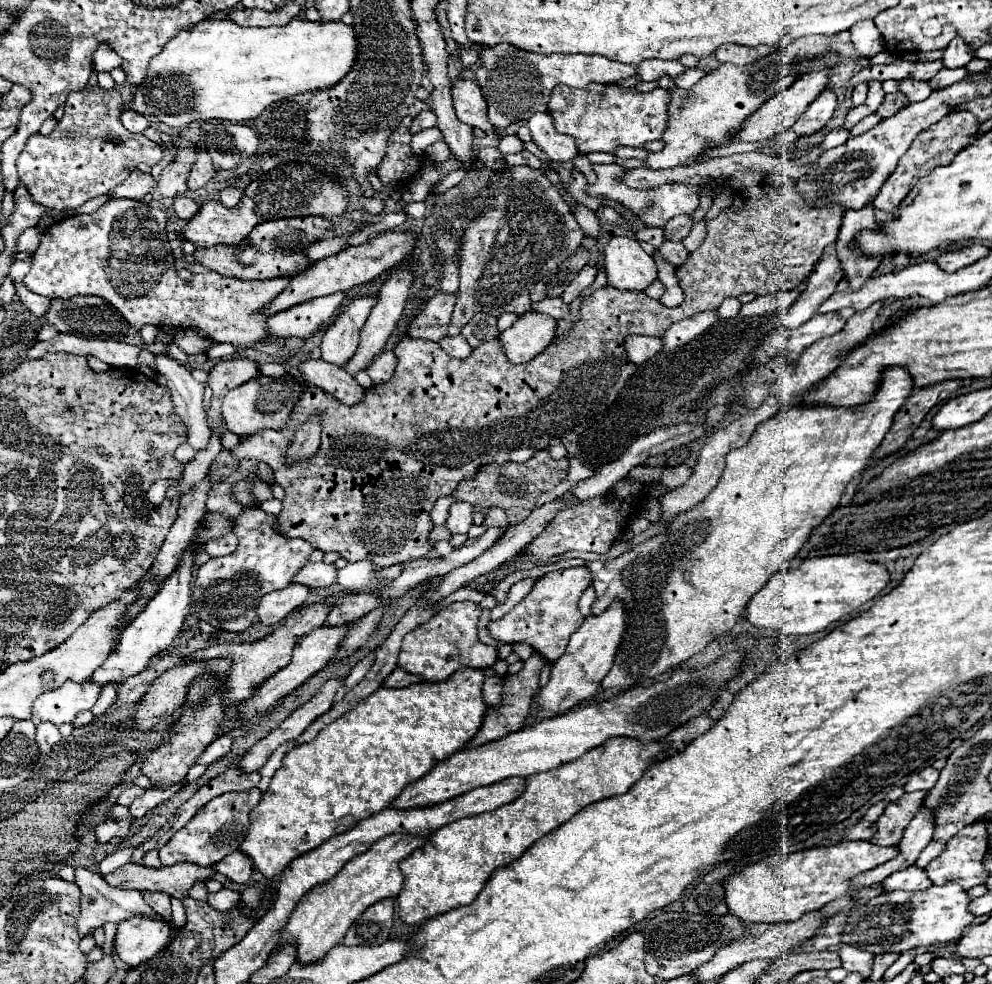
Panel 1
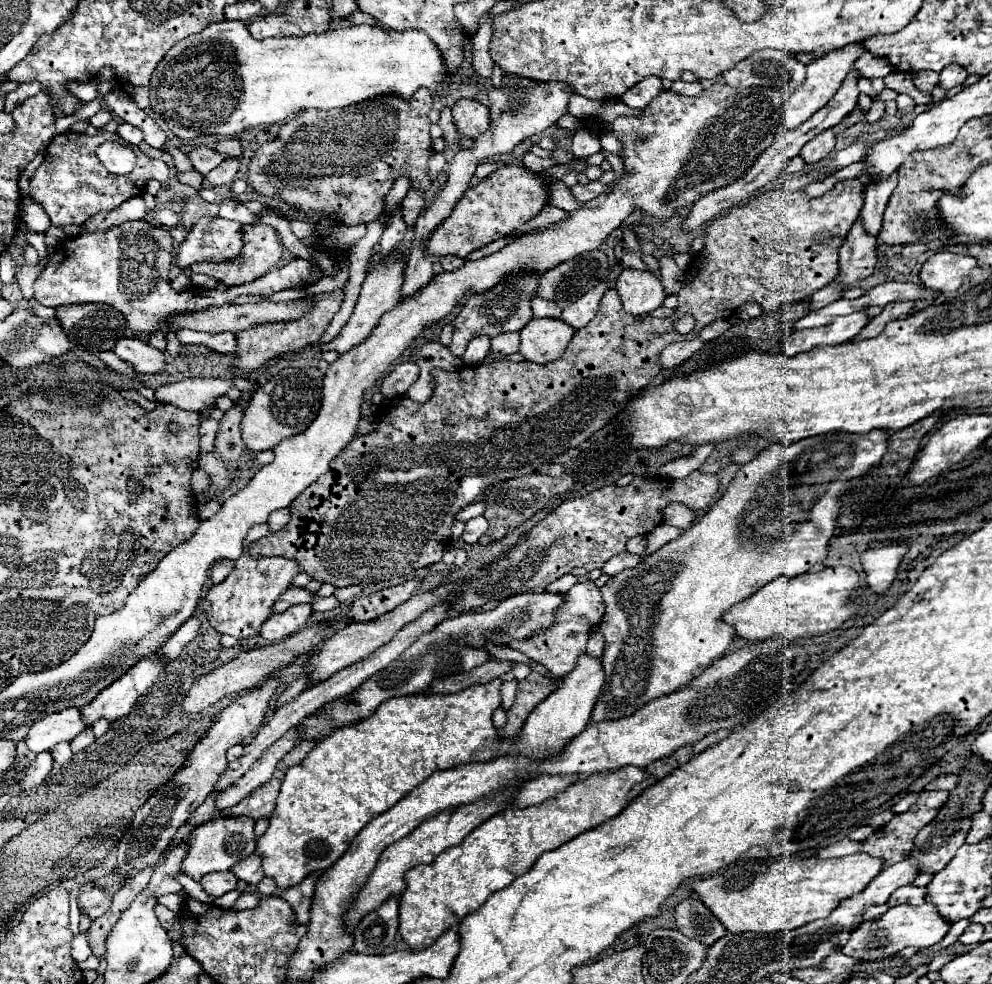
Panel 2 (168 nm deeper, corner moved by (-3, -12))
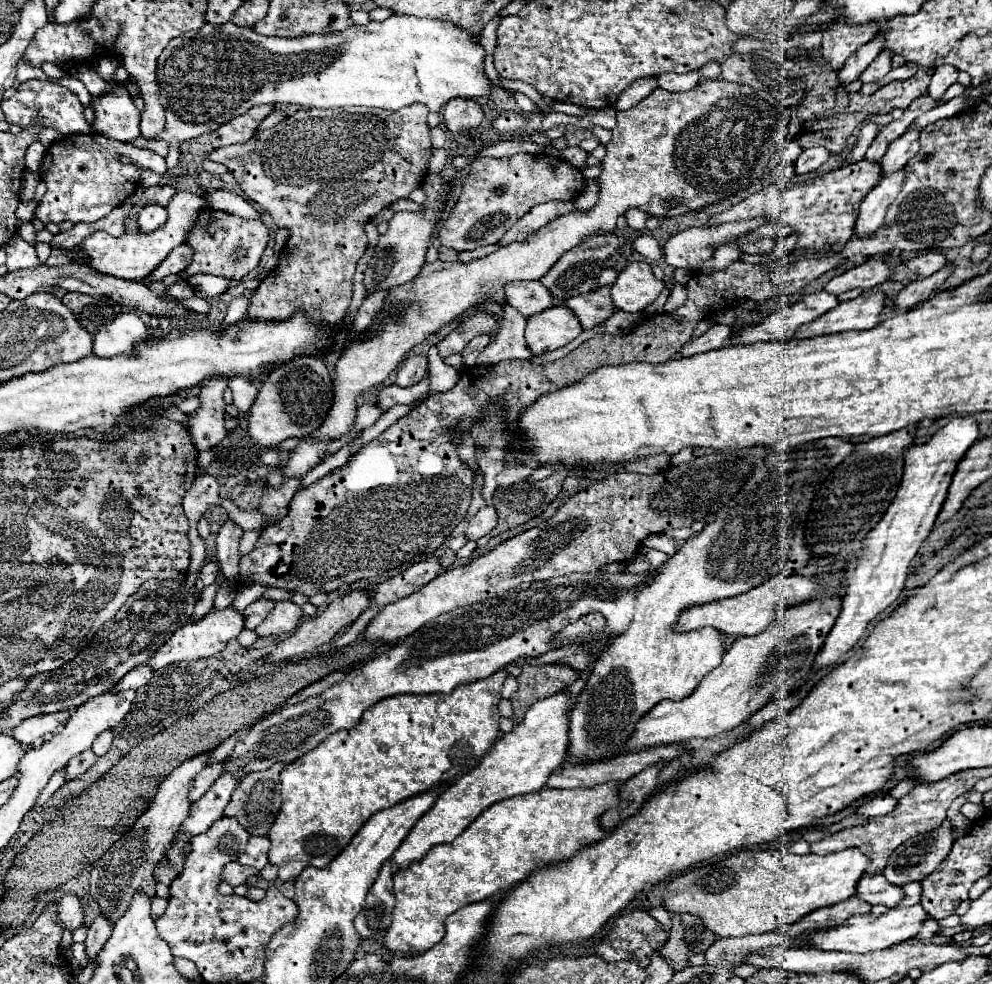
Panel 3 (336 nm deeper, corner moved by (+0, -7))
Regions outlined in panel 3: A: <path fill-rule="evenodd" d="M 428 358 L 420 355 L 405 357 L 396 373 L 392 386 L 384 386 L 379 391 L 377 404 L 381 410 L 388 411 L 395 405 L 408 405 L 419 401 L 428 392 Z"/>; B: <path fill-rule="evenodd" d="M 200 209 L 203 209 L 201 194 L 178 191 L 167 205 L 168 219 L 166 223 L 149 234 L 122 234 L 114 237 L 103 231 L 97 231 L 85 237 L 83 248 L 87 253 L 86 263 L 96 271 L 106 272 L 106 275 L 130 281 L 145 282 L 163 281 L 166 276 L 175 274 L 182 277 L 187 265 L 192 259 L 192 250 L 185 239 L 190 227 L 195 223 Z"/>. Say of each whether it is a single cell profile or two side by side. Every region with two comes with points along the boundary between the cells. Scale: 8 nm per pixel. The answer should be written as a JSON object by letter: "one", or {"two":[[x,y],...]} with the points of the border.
{"A":{"two":[[426,375],[407,387],[399,387],[394,384]]},"B":{"two":[[184,244],[176,246],[143,281]]}}

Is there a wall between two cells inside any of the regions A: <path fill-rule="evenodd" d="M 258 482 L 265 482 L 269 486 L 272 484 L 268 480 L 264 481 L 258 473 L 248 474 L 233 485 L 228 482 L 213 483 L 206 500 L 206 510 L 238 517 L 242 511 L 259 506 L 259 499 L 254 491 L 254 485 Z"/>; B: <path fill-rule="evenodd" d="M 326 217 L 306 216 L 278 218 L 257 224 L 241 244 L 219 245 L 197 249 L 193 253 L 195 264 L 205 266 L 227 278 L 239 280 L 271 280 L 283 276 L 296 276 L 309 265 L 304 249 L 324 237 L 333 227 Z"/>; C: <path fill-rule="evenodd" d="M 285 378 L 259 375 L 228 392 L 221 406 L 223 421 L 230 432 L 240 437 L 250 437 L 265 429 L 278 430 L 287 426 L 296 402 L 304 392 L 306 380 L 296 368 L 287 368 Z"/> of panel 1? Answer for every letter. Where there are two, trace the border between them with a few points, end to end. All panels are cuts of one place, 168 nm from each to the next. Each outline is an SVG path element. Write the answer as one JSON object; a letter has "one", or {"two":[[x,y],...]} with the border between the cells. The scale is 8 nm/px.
{"A":{"two":[[232,485],[230,490],[231,499],[243,510]]},"B":"one","C":"one"}

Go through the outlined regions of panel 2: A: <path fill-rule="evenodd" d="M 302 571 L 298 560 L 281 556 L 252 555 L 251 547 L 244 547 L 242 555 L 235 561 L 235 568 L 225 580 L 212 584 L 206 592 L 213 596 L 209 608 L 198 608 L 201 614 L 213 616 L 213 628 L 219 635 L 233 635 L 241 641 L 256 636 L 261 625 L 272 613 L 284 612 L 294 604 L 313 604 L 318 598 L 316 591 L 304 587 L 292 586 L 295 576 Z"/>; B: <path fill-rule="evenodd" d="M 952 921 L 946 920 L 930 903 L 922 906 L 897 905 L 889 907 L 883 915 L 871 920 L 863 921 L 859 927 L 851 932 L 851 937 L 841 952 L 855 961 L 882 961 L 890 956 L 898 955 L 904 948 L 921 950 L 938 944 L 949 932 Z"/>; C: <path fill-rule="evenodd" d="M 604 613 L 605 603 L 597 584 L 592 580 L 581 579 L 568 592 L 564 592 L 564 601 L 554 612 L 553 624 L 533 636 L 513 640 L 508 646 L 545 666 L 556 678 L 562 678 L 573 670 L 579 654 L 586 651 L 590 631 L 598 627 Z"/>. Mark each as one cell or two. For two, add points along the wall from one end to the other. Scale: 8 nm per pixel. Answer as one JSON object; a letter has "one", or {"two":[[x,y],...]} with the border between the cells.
{"A":{"two":[[291,586],[275,601],[272,606],[273,612]]},"B":"one","C":"one"}

